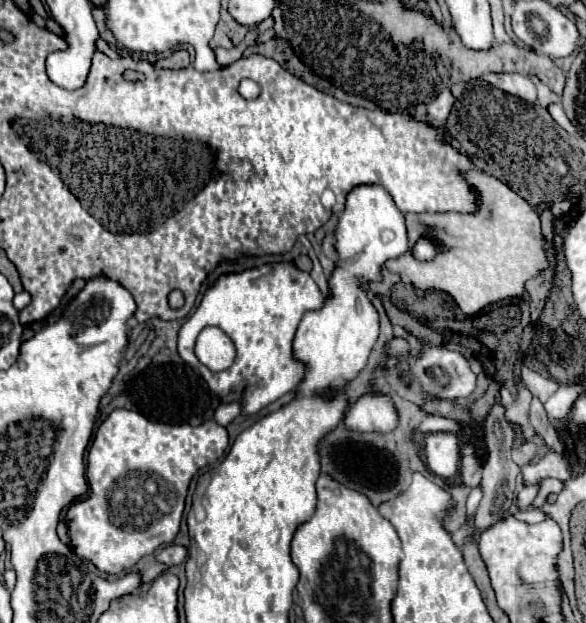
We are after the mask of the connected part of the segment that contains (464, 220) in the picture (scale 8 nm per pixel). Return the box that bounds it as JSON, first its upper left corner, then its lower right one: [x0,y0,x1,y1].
[385,170,547,316]

